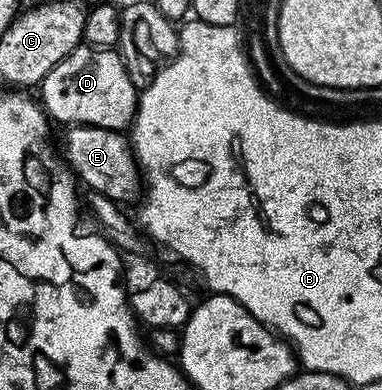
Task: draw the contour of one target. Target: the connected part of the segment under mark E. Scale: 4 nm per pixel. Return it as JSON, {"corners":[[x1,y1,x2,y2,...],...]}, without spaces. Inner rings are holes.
{"corners":[[76,124,65,129,66,152,64,159,71,172,79,181,87,185,89,191,104,194,109,200,137,201,144,192,144,177,134,159,134,149,122,132,113,132,107,128,97,128,87,124]]}

